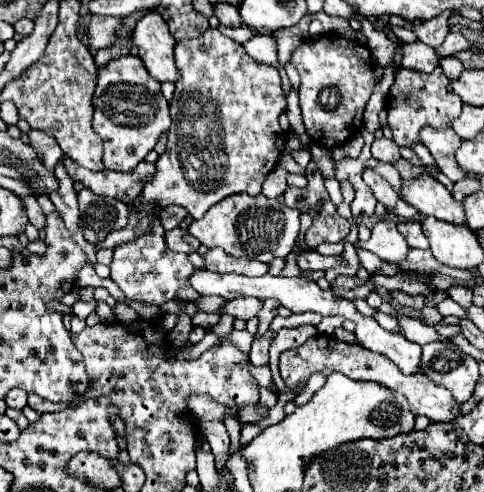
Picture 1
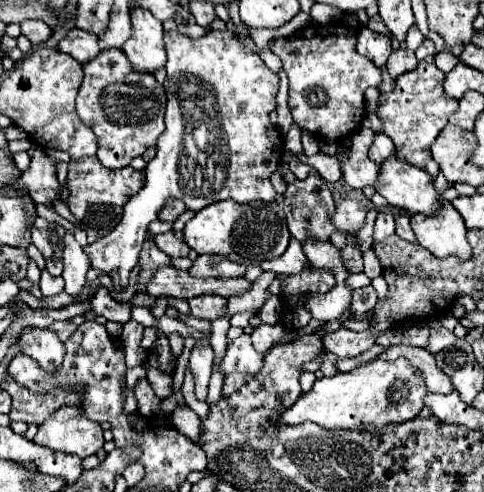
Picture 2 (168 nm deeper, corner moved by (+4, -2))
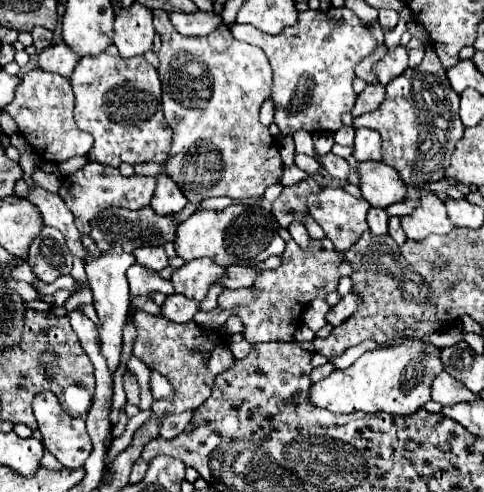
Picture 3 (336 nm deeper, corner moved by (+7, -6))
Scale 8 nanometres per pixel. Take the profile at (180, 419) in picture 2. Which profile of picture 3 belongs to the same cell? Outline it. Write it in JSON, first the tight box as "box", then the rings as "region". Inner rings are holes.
{"box":[150,371,172,399],"region":[[[158,371],[150,373],[150,389],[152,389],[154,399],[162,399],[162,397],[170,397],[172,395],[172,385]]]}

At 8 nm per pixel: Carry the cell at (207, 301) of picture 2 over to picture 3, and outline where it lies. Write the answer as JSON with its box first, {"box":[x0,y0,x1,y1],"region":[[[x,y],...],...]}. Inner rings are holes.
{"box":[160,295,198,323],"region":[[[168,295],[164,305],[160,307],[160,315],[174,321],[174,323],[186,323],[198,313],[198,301],[186,299],[184,295]]]}

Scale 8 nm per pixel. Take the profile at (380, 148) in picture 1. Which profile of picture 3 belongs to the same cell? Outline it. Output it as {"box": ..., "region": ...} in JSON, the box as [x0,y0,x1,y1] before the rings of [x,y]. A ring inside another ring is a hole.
{"box":[354,129,380,161],"region":[[[358,129],[354,143],[354,157],[358,161],[378,161],[380,155],[380,133],[372,129]]]}

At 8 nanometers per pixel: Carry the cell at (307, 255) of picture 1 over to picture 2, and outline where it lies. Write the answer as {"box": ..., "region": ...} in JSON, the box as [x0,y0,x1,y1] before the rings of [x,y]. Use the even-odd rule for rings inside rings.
{"box":[261,237,309,275],"region":[[[293,237],[293,239],[289,241],[287,251],[285,251],[281,257],[275,257],[275,259],[269,259],[269,261],[261,263],[261,269],[263,269],[263,271],[281,273],[281,275],[295,275],[295,273],[303,271],[303,267],[307,267],[307,265],[309,265],[309,259],[307,259],[307,255],[303,253],[301,243]]]}

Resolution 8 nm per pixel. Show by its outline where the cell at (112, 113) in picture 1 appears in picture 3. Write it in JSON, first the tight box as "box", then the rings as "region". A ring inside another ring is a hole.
{"box":[70,45,172,167],"region":[[[110,45],[106,51],[94,57],[82,57],[76,65],[76,71],[70,77],[74,95],[76,95],[76,107],[74,107],[74,119],[78,129],[88,131],[94,137],[94,147],[88,153],[88,159],[100,165],[118,167],[122,163],[164,163],[168,159],[168,151],[172,145],[172,129],[168,127],[164,113],[162,113],[162,89],[156,69],[144,59],[144,57],[132,57],[122,59],[114,45]]]}

